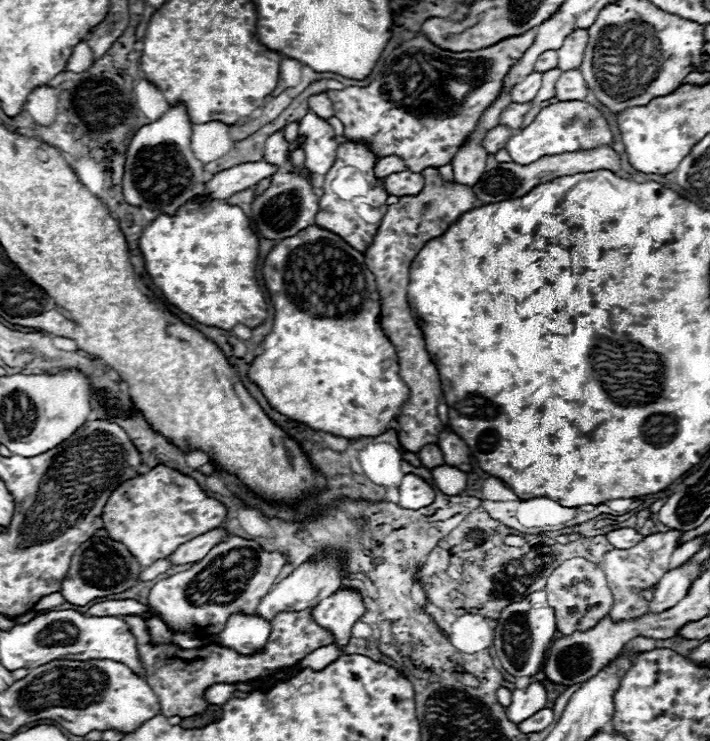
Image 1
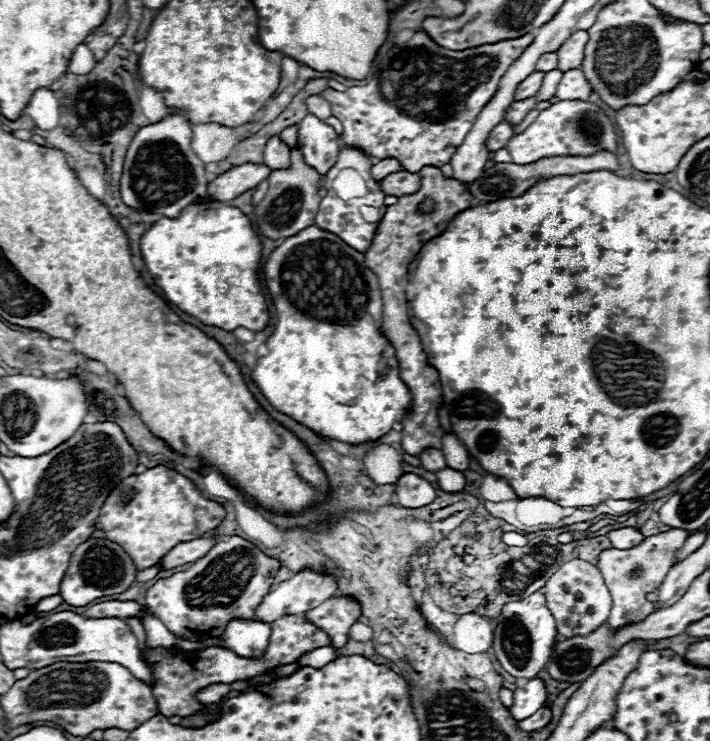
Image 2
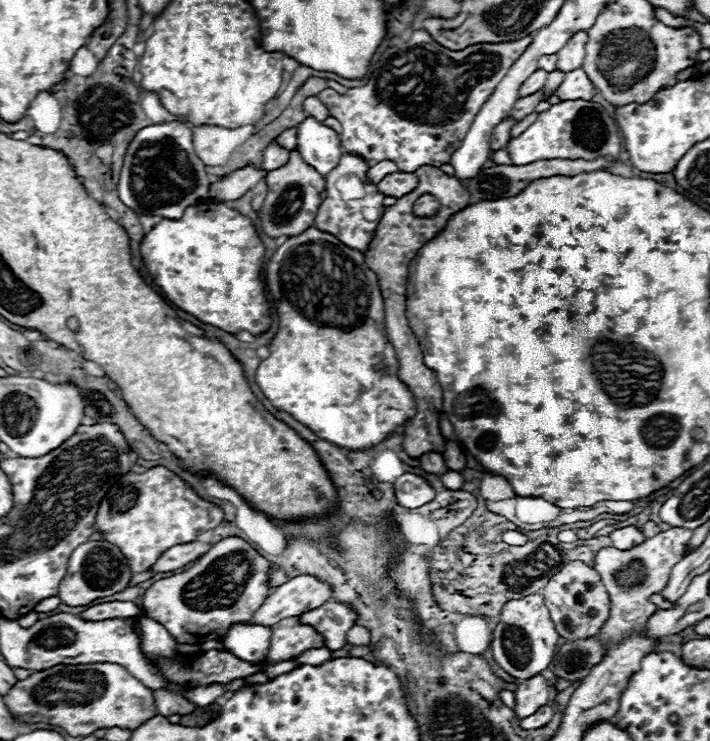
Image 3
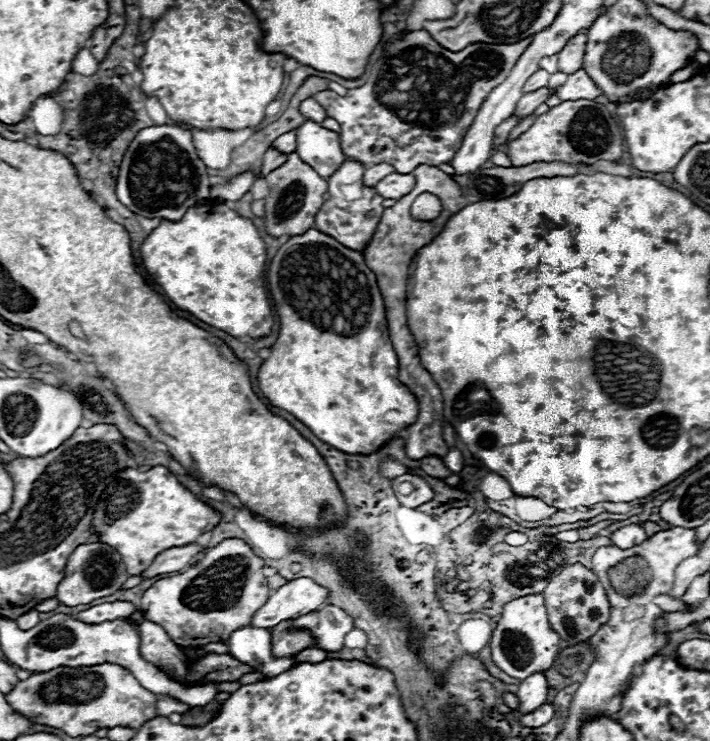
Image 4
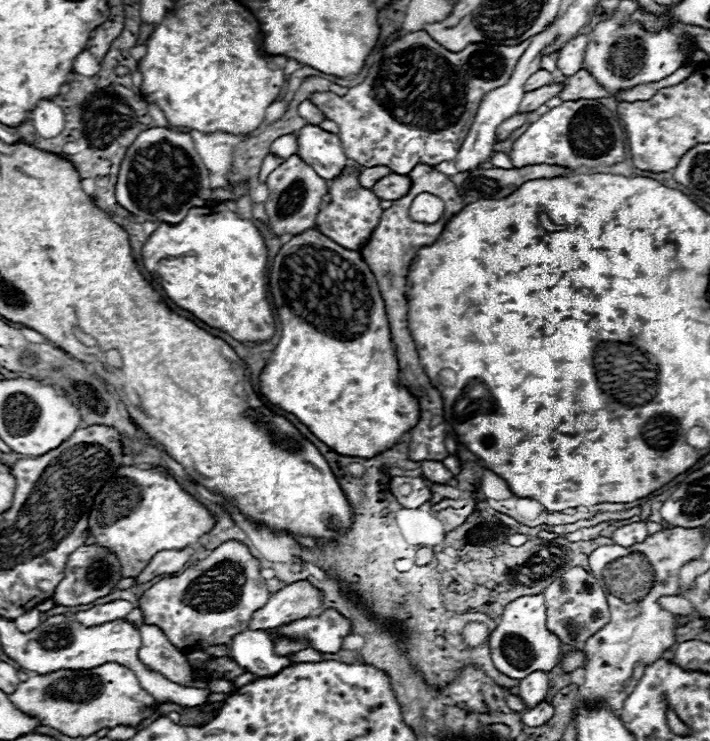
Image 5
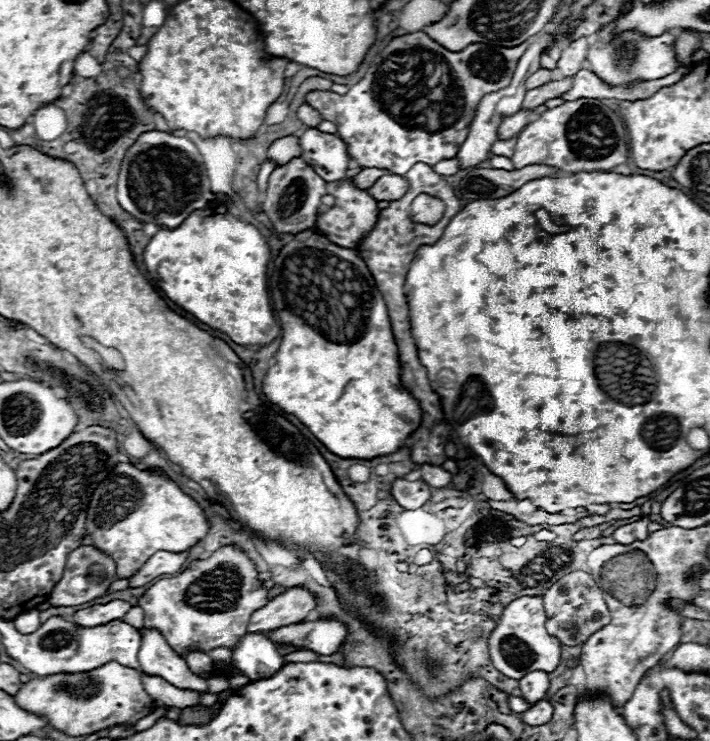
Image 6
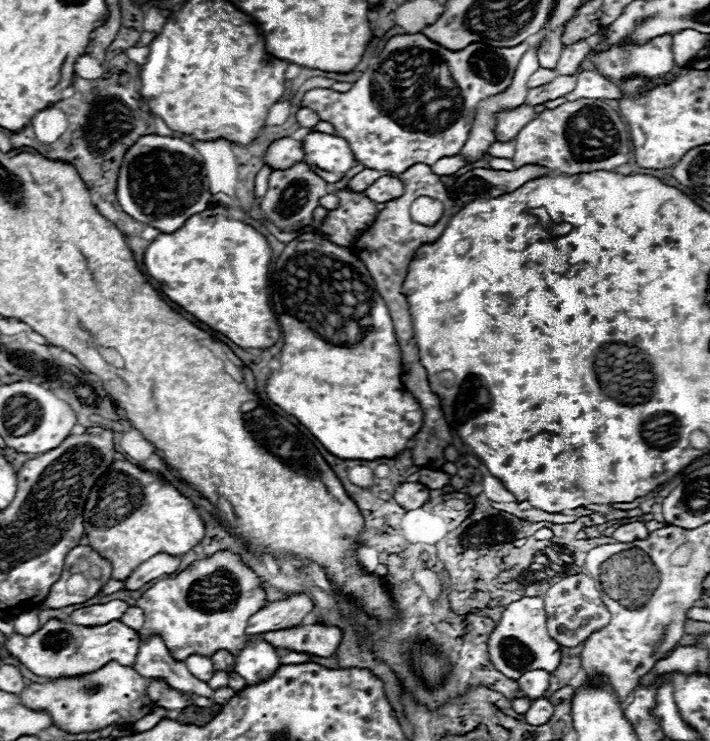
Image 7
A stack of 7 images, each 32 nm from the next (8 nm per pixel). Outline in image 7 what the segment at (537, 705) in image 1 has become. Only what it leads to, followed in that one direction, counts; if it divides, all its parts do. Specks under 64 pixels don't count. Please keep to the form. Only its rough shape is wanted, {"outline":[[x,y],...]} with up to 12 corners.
{"outline":[[530,670],[518,678],[520,690],[532,702],[548,690],[550,674]]}

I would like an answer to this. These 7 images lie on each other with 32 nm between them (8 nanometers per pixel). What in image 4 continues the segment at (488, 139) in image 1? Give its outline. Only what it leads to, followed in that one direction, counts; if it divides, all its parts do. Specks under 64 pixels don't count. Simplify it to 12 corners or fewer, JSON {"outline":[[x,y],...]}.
{"outline":[[516,116],[504,120],[494,130],[494,148],[506,144],[510,130],[522,118]]}

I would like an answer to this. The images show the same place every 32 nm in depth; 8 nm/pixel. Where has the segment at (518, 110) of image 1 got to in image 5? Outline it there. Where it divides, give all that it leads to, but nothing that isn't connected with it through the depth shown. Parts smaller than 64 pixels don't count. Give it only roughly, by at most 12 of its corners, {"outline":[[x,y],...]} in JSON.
{"outline":[[564,84],[526,92],[518,112],[532,112],[556,96]]}

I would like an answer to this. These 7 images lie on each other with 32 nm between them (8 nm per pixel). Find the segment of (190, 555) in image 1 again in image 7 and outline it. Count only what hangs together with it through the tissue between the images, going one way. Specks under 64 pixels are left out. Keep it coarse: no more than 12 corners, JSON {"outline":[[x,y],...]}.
{"outline":[[152,556],[126,578],[138,590],[154,578],[174,574],[182,556]]}

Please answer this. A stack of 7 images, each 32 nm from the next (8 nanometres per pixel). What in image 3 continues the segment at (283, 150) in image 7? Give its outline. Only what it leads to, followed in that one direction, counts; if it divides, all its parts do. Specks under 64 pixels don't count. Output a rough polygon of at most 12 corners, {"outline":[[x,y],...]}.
{"outline":[[296,128],[284,130],[278,144],[296,150]]}

